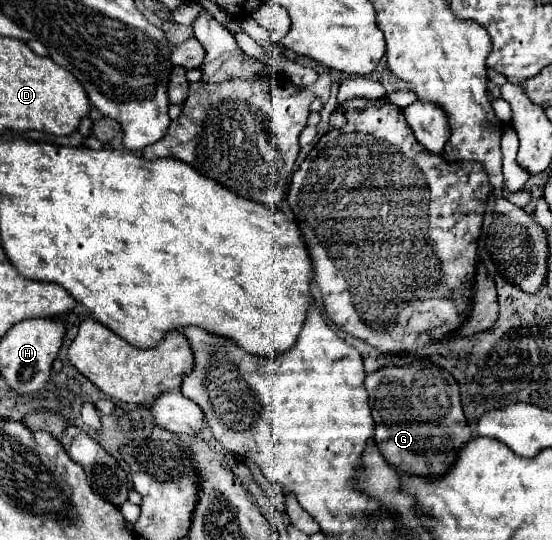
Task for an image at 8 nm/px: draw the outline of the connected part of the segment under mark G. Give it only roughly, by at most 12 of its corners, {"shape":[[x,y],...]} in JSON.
{"shape":[[430,358],[366,374],[376,444],[444,474],[472,438],[456,378]]}

